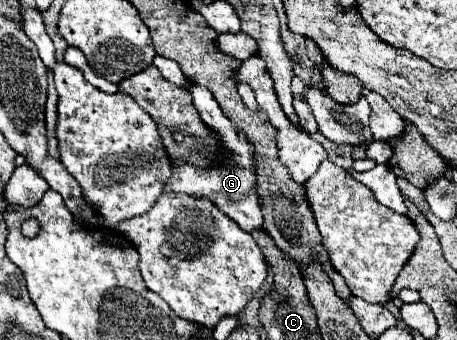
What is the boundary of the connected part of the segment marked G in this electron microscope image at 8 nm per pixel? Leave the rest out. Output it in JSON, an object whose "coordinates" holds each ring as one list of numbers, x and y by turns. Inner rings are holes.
{"coordinates":[[191,85,189,87,191,95,193,95,193,105,199,111,199,117,203,119,203,123,217,133,219,143,223,145,223,151,227,153,227,157,219,159,217,167,211,169,195,169,189,163,175,163,171,161,171,177,167,179,163,191,171,191,171,193,187,193,193,197,205,197,211,203,215,203,215,207,219,207,227,217,231,217,243,231,251,233,263,227,263,215,261,215,261,199,257,195,257,159,255,159,255,147,247,141,245,133,241,129,237,129,221,111,221,107,217,105,217,101,213,99,211,91,207,91,201,85]]}

